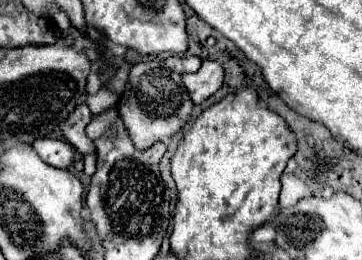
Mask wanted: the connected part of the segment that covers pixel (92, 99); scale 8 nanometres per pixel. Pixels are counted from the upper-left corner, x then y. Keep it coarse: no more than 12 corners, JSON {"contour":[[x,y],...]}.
{"contour":[[98,90],[86,94],[88,104],[92,114],[100,114],[114,106],[116,96]]}

